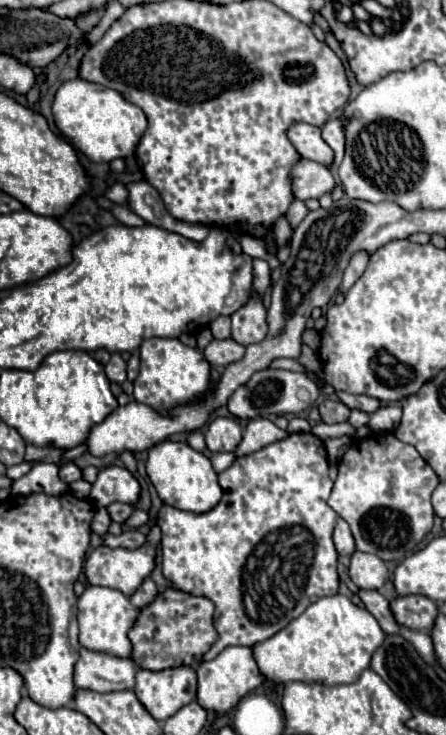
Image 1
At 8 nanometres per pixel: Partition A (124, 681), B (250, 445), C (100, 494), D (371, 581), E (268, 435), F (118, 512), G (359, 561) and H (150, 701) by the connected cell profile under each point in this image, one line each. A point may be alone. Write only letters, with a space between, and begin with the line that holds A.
A
B E
C
D G
F
H

